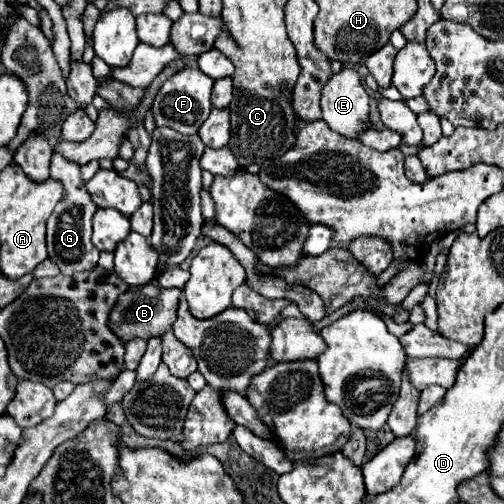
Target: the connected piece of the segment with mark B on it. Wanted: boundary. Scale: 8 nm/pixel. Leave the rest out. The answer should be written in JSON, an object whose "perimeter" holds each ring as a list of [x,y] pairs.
{"perimeter":[[[154,283],[140,285],[140,287],[130,287],[124,295],[118,297],[116,305],[112,307],[108,327],[116,333],[116,337],[122,343],[132,341],[132,337],[150,339],[150,337],[164,335],[166,331],[172,329],[172,323],[176,321],[178,297],[180,297],[180,289],[160,289]]]}

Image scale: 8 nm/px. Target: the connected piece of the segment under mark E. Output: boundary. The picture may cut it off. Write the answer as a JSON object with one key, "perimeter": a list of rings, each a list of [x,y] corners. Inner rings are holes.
{"perimeter":[[[342,69],[322,89],[322,119],[346,139],[358,139],[368,125],[368,95],[356,71]]]}

